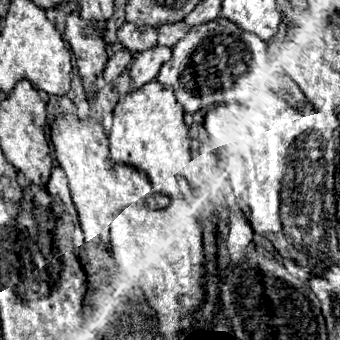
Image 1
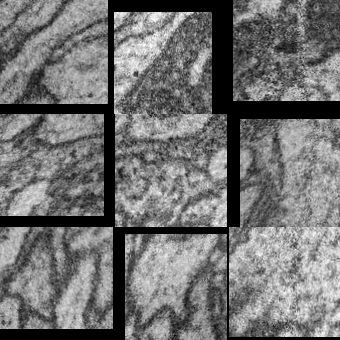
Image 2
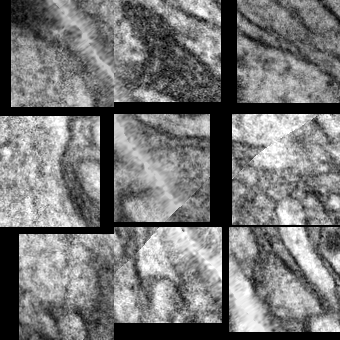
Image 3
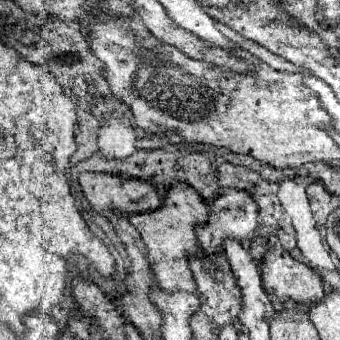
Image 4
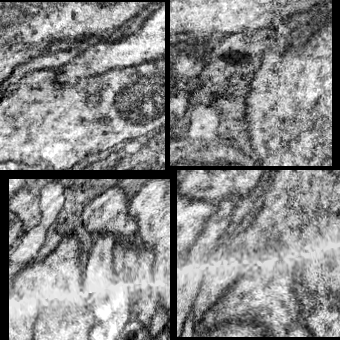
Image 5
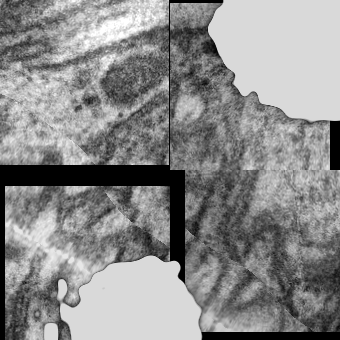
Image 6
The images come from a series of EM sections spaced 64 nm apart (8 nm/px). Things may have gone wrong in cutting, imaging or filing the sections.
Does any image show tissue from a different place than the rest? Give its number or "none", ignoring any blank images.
1

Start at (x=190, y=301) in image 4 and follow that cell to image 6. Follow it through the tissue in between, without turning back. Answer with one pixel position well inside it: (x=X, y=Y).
(x=199, y=268)

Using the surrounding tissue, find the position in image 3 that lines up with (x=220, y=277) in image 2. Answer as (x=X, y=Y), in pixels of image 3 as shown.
(x=132, y=239)

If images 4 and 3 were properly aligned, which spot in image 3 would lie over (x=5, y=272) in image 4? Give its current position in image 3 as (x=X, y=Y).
(x=30, y=263)

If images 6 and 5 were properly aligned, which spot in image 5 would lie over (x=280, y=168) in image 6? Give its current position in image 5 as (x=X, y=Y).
(x=313, y=180)

